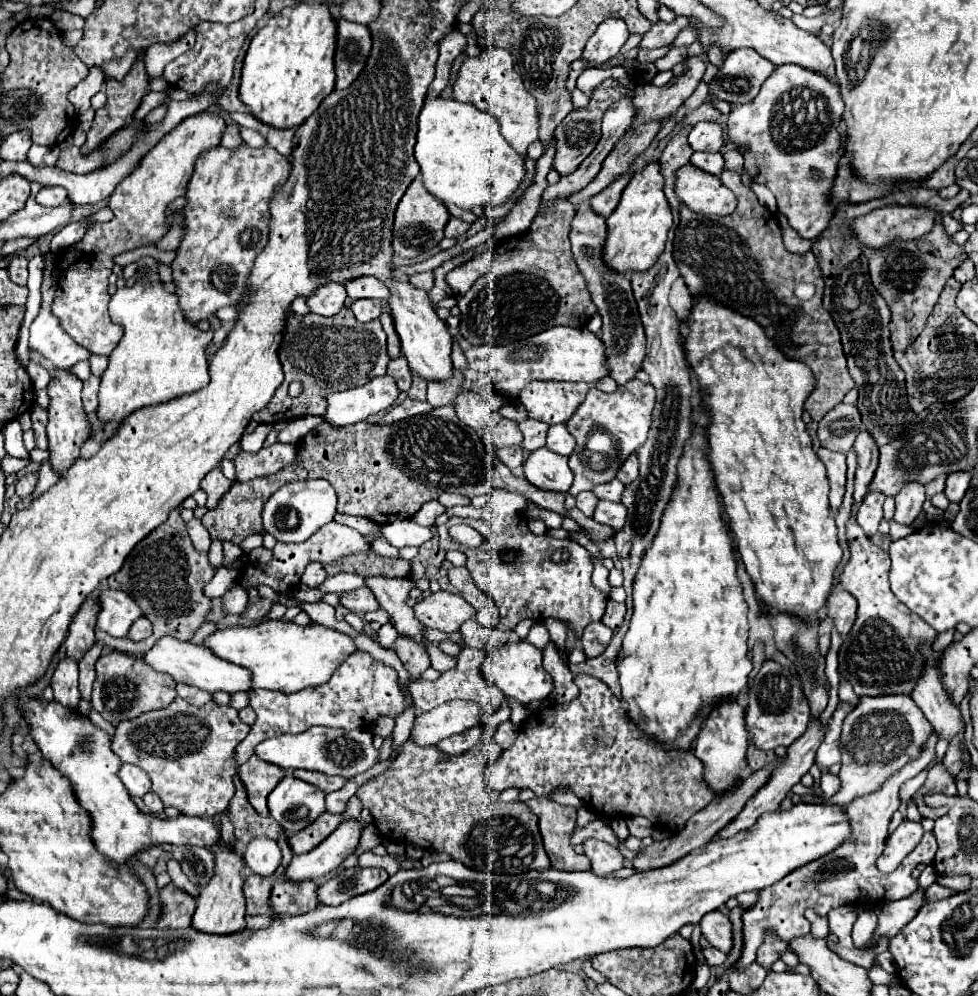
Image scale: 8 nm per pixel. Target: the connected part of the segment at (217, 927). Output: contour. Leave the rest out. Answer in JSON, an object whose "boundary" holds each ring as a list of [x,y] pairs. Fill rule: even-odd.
{"boundary":[[[222,841],[212,845],[210,851],[216,857],[216,867],[214,867],[212,879],[200,887],[198,907],[196,907],[196,913],[192,917],[192,927],[198,931],[206,931],[206,933],[234,933],[234,931],[246,927],[244,893],[242,893],[242,885],[246,879],[242,875],[242,869],[246,867],[244,857],[236,847],[228,847]]]}

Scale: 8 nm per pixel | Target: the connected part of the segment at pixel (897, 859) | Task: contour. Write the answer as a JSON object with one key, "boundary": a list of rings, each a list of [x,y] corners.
{"boundary":[[[904,819],[902,825],[898,825],[898,829],[888,837],[886,849],[876,863],[878,869],[886,873],[894,871],[902,863],[902,859],[918,845],[922,835],[924,835],[924,829],[920,823]]]}

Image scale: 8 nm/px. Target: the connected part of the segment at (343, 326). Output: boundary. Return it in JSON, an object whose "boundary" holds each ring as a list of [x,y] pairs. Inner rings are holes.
{"boundary":[[[342,307],[334,317],[322,317],[316,313],[290,313],[284,323],[282,343],[278,357],[284,369],[284,381],[276,389],[272,401],[258,413],[254,413],[256,423],[278,423],[292,421],[304,415],[326,415],[326,397],[334,391],[346,391],[368,383],[372,377],[384,375],[390,361],[386,353],[386,333],[378,319],[360,323],[356,321],[350,307]],[[300,381],[304,391],[298,397],[288,395],[288,385]]]}

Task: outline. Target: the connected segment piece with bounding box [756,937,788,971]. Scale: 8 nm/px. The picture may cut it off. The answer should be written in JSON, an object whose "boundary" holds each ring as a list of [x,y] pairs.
{"boundary":[[[778,937],[774,941],[766,941],[758,949],[756,963],[760,963],[764,969],[770,971],[772,965],[774,965],[774,961],[778,961],[780,955],[782,955],[782,951],[786,951],[786,949],[788,949],[788,945],[784,941],[778,941]]]}

